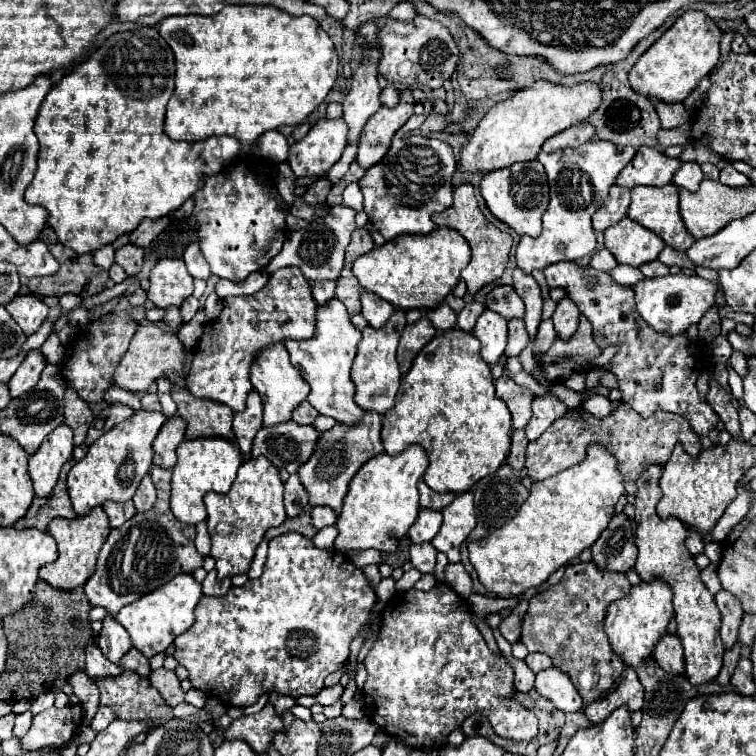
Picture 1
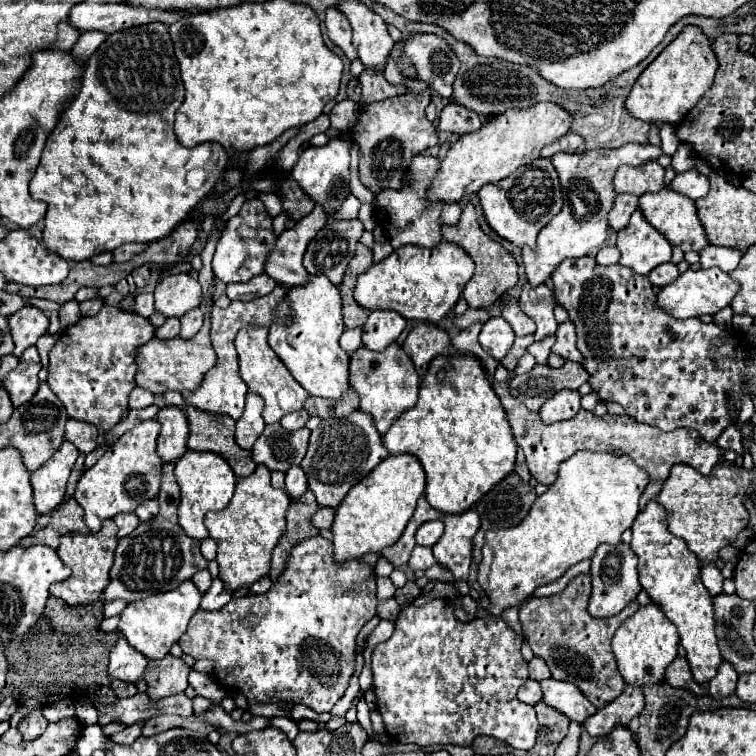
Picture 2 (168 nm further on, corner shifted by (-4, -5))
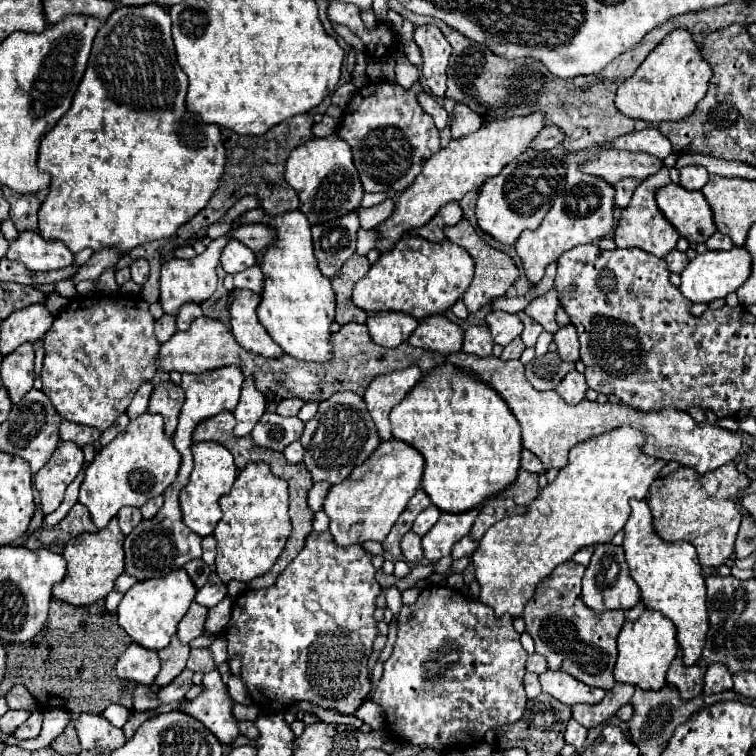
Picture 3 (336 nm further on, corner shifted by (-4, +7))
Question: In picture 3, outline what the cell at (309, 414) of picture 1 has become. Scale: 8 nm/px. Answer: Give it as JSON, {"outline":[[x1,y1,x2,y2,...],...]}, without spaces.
{"outline":[[287,398,287,400,279,400,277,404,277,414,281,416,297,416,299,410,303,406,303,400,299,398]]}

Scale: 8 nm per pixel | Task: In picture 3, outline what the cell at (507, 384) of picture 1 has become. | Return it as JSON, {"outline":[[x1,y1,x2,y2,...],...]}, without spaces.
{"outline":[[549,352,541,358,531,360,525,366,525,376,535,390,543,392,543,390,553,390,571,370,575,370,575,362,565,362,559,358,557,352]]}

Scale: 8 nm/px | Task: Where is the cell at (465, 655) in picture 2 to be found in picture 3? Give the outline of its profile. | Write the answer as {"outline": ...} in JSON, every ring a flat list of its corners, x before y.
{"outline":[[431,584,431,586,425,586,417,598,415,604,405,604,401,606,399,610,399,616,397,616,397,642,393,646,393,652,391,652,391,658,385,662,383,666,383,678,381,682,377,684,377,690,373,692,371,700,375,704,379,704,385,712,385,720,387,720,387,728,391,732,395,732,397,736,409,740,411,744,417,744,417,746,427,746,427,748,439,748,443,750,445,746,451,746,451,748,457,748,457,746,467,746,467,744,477,744,483,740,483,734,489,730,489,728,495,728,495,726,503,726,503,724,509,724,509,722,517,722,521,720,521,716,525,714,525,706,527,706,527,696,525,696,525,690,523,690,523,676,525,676,525,660,527,660,527,652,521,648,521,642,519,642,519,632,513,628,513,618,509,614,503,614,503,616,495,616,493,614,493,608,481,604,479,600,467,600,463,598,459,592,447,588,447,586,437,586,437,584]]}

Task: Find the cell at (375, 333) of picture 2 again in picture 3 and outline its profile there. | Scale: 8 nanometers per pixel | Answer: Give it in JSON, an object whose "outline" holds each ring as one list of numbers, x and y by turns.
{"outline":[[373,312,365,322,371,338,385,348,395,348,405,342,417,324,419,322,405,312]]}

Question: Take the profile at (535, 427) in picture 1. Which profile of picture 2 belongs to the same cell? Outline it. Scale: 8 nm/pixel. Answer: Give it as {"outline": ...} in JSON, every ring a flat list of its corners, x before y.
{"outline":[[561,390,541,406,539,416,545,424,553,424,557,420,569,420,581,408,579,402,581,402,581,394,577,390]]}

